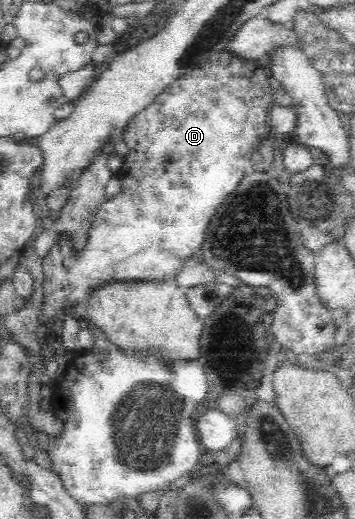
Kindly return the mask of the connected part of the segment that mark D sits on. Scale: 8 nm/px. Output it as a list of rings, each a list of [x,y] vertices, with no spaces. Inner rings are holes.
[[[226,49],[172,80],[148,107],[128,122],[123,141],[129,152],[116,174],[122,182],[120,193],[112,198],[104,197],[93,216],[82,251],[75,249],[72,232],[62,232],[56,245],[43,258],[40,321],[48,334],[56,327],[58,317],[75,315],[76,307],[87,305],[96,289],[112,283],[169,281],[176,278],[184,263],[198,257],[212,215],[252,170],[251,153],[262,137],[270,133],[267,113],[274,103],[270,77],[260,61],[242,59]]]

